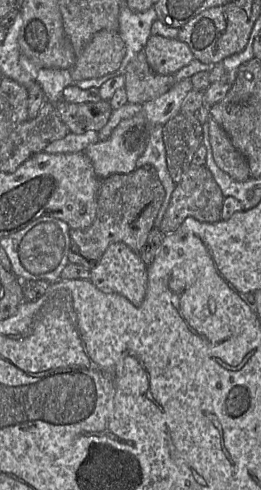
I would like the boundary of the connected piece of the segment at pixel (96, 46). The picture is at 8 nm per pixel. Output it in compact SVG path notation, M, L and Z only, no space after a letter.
M101 30L95 33L70 69L73 81L99 78L115 72L125 53L125 42L118 31Z

